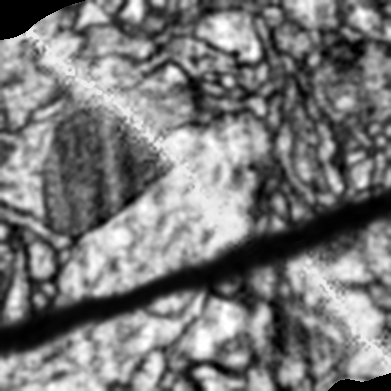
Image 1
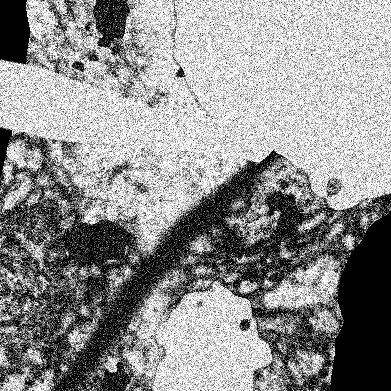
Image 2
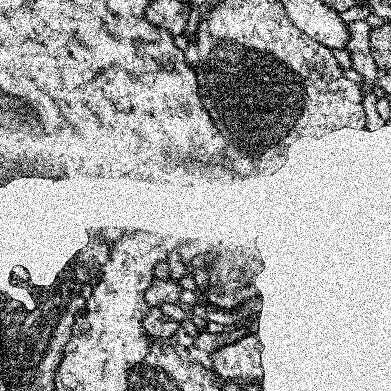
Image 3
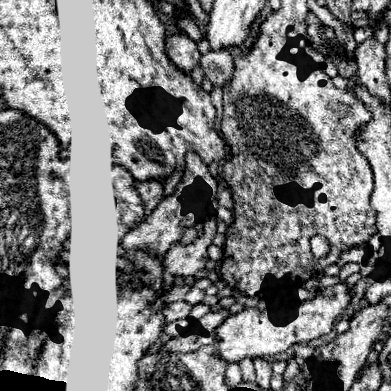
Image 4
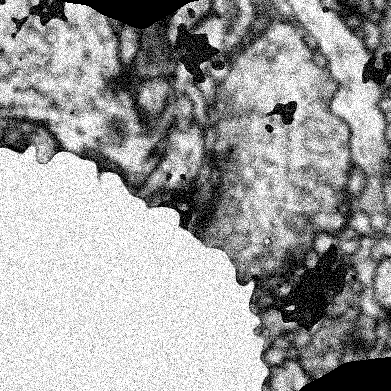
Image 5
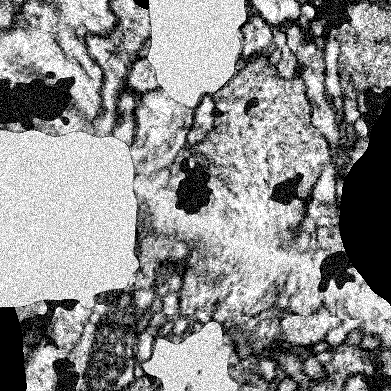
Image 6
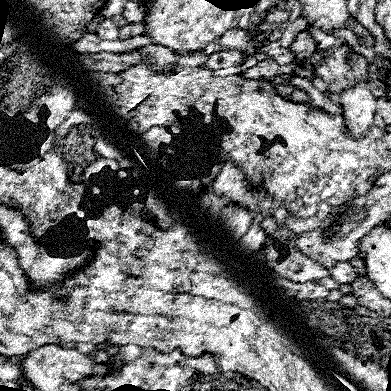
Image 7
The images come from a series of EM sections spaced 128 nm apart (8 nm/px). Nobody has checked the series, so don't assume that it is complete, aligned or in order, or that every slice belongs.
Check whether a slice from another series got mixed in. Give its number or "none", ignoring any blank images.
none

